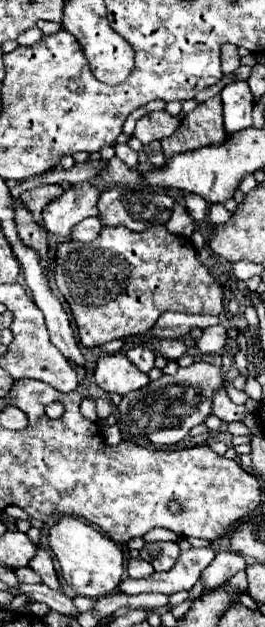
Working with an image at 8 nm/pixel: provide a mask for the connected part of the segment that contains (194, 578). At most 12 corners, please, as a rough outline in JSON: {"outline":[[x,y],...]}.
{"outline":[[212,548],[180,552],[168,572],[124,578],[124,594],[190,590],[214,560]]}

